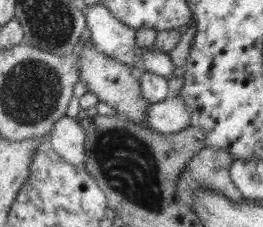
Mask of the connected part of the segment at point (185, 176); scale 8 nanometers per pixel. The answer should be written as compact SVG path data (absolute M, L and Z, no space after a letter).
M204 147L186 164L177 180L177 195L187 206L192 207L195 188L204 187L233 201L243 200L243 194L231 181L229 170L232 157L221 148Z

